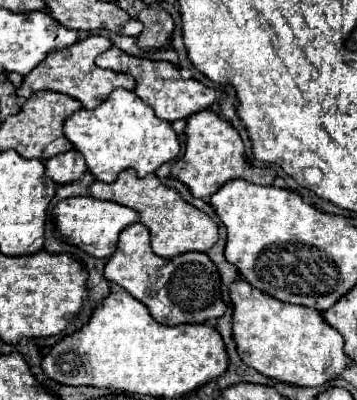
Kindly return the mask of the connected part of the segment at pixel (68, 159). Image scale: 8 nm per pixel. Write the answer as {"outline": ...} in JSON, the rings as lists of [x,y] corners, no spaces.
{"outline":[[[70,149],[66,153],[60,153],[60,155],[52,157],[52,159],[48,159],[44,163],[44,167],[46,167],[48,177],[54,183],[58,183],[58,185],[74,183],[74,181],[78,181],[88,171],[82,153],[78,153],[74,149]]]}

